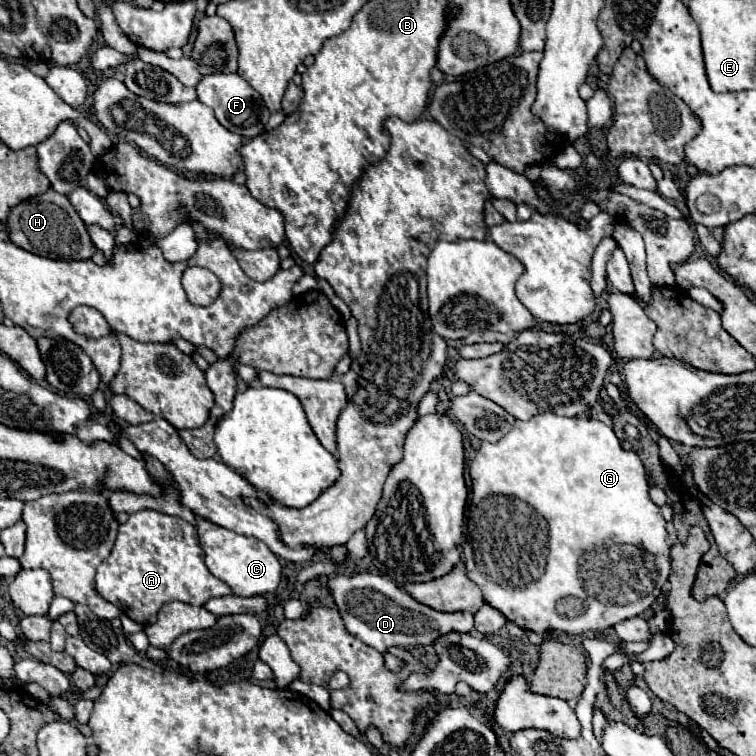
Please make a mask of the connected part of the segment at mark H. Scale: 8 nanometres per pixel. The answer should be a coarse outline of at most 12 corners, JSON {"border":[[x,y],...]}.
{"border":[[49,189],[15,205],[7,231],[47,259],[91,259],[69,199]]}

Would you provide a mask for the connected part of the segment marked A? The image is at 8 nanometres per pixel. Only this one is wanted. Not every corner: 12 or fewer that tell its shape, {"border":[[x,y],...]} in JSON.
{"border":[[131,513],[97,591],[141,625],[169,601],[231,589],[207,569],[197,529]]}

